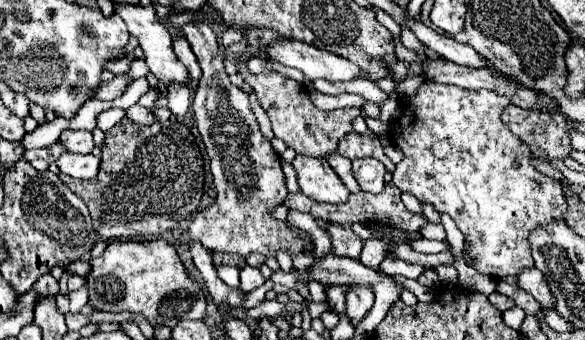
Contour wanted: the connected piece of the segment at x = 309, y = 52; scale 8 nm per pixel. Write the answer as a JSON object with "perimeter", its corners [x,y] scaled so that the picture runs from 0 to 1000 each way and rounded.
{"perimeter":[[[482,118],[465,129],[455,159],[485,194],[509,200],[526,235],[554,229],[561,241],[595,241],[619,229],[615,200],[595,171],[554,153],[547,141],[526,135],[509,118]]]}

